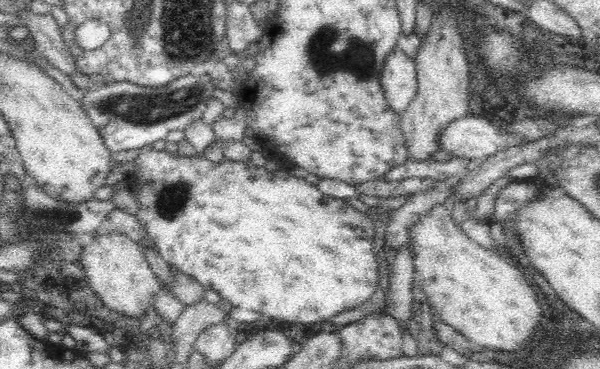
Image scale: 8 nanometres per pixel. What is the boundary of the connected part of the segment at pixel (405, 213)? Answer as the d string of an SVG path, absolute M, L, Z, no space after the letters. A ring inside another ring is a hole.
M438 181L436 186L425 193L412 194L401 208L391 213L386 230L386 245L396 250L410 241L411 228L424 216L427 216L432 208L438 204L444 204L453 194L454 185Z

